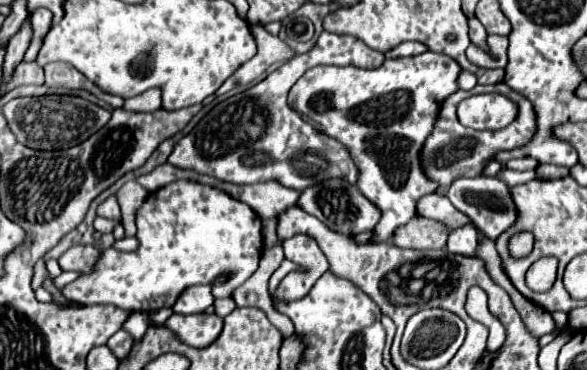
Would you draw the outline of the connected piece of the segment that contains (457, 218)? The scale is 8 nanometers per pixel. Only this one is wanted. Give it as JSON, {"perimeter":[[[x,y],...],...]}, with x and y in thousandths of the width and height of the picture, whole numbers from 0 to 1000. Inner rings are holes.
{"perimeter":[[[746,522],[719,532],[709,554],[709,570],[712,570],[712,581],[719,581],[726,592],[739,592],[746,603],[756,603],[767,624],[804,603],[794,581],[787,581],[787,570],[780,570],[767,549],[767,538],[760,527],[746,527]]]}

